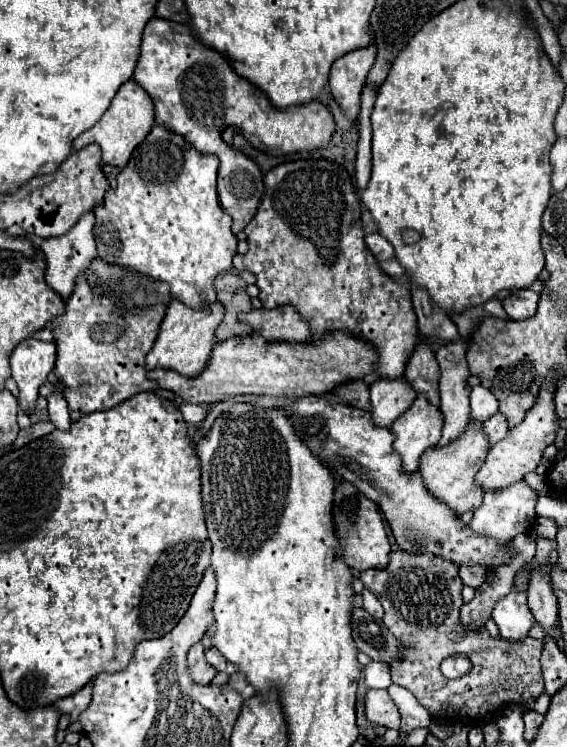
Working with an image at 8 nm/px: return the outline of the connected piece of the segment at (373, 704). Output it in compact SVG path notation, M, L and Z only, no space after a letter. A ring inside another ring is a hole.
M369 690L365 696L365 714L367 720L383 728L399 728L399 710L385 690Z

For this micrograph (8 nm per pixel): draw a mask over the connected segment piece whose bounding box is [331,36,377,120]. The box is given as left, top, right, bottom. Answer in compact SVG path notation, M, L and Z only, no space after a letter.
M371 36L371 44L359 50L351 50L337 58L335 66L335 78L331 82L331 92L341 106L341 110L355 120L359 116L359 104L361 104L361 90L367 80L367 74L375 62L377 48Z

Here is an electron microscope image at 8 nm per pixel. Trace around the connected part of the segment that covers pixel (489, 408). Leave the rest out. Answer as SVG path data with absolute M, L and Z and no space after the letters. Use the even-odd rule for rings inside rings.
M481 384L471 388L471 418L473 420L485 422L497 410L499 410L499 402L491 390L483 388Z

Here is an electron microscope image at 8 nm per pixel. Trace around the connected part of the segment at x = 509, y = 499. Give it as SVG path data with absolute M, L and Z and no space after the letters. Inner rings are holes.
M517 482L511 484L503 490L487 490L481 508L475 510L475 516L471 520L471 528L477 534L485 534L491 538L497 538L501 544L507 544L513 540L515 534L523 534L527 532L533 522L535 522L535 502L537 502L537 492L533 488L529 488L525 482Z

